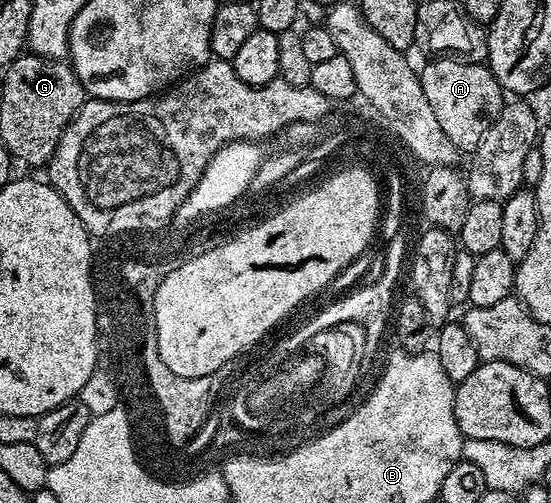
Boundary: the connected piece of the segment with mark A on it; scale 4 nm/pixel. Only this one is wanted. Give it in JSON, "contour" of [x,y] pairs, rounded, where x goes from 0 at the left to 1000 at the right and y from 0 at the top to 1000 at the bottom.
{"contour":[[[793,115],[777,119],[759,153],[788,231],[795,231],[795,247],[802,247],[802,262],[817,270],[829,300],[860,300],[918,205],[917,181],[907,177],[893,141],[878,127]]]}

